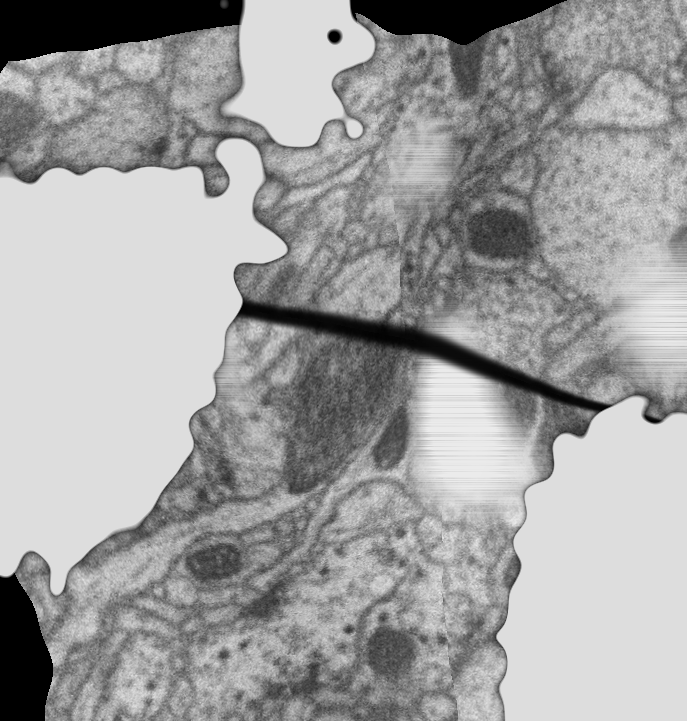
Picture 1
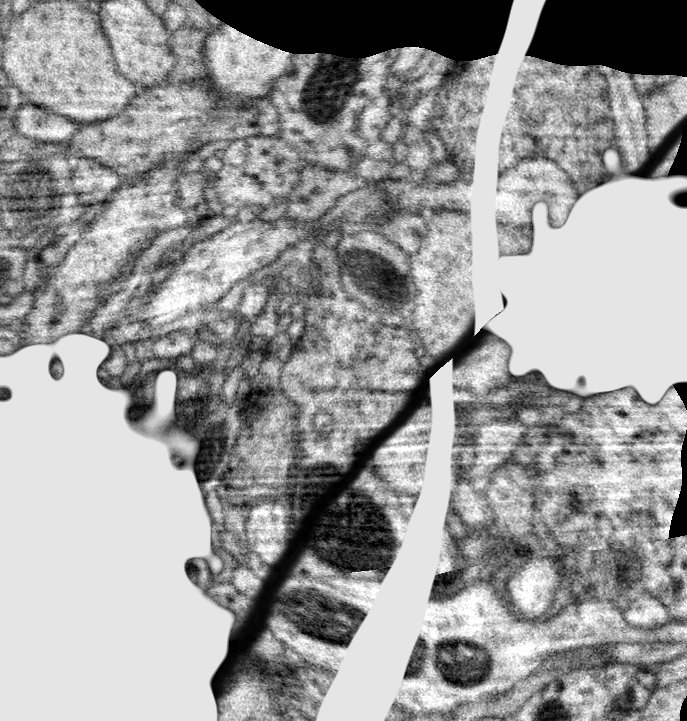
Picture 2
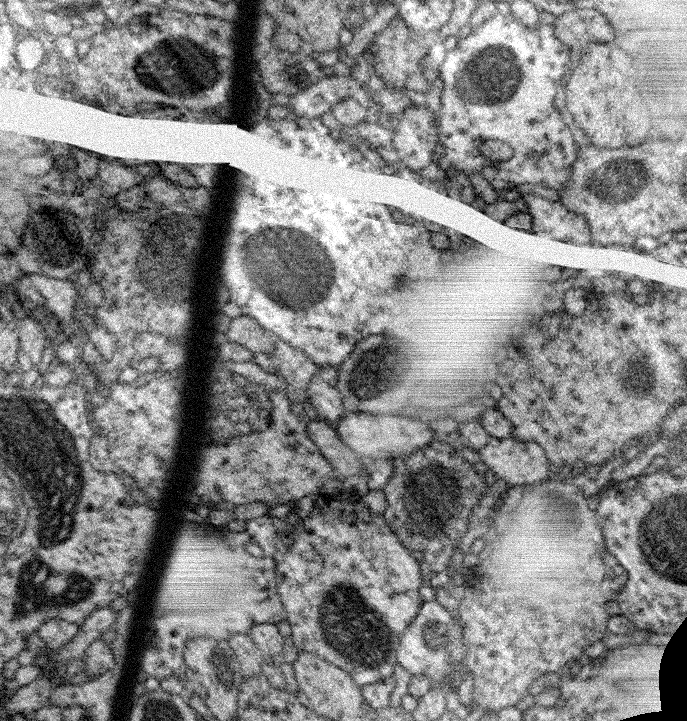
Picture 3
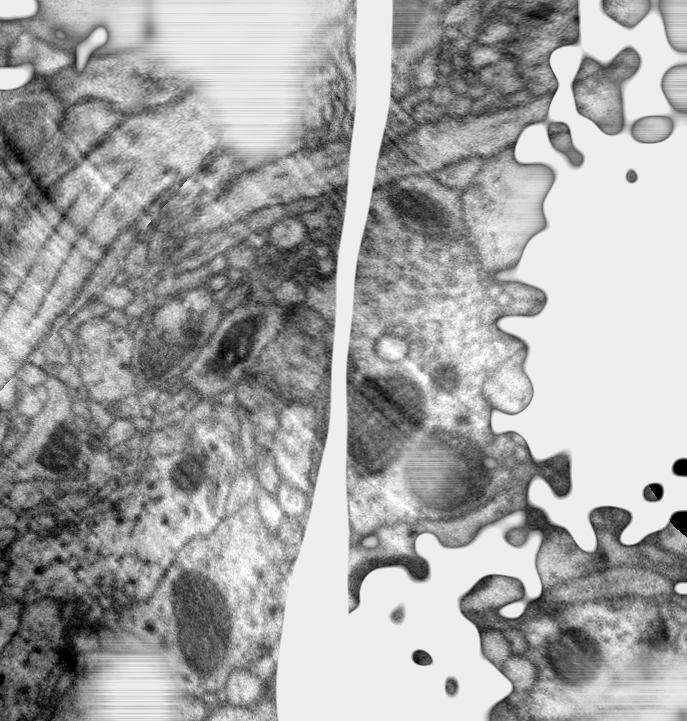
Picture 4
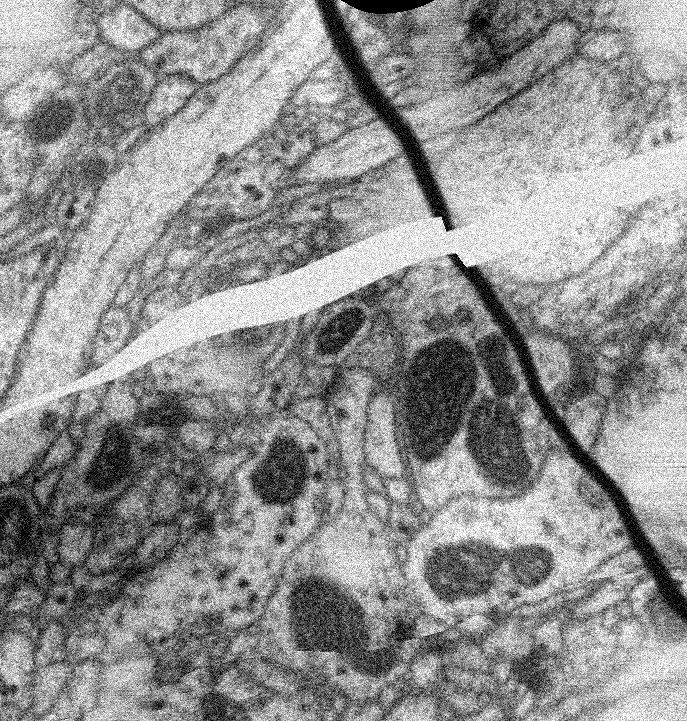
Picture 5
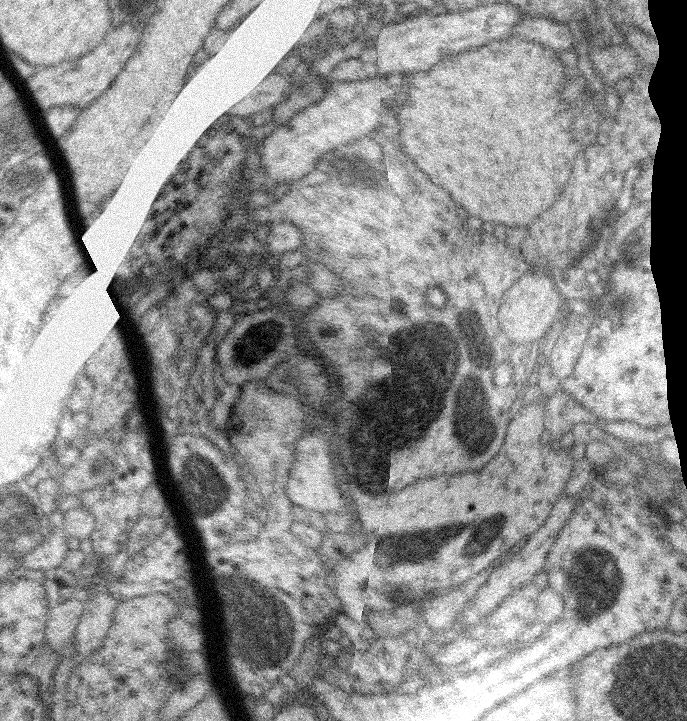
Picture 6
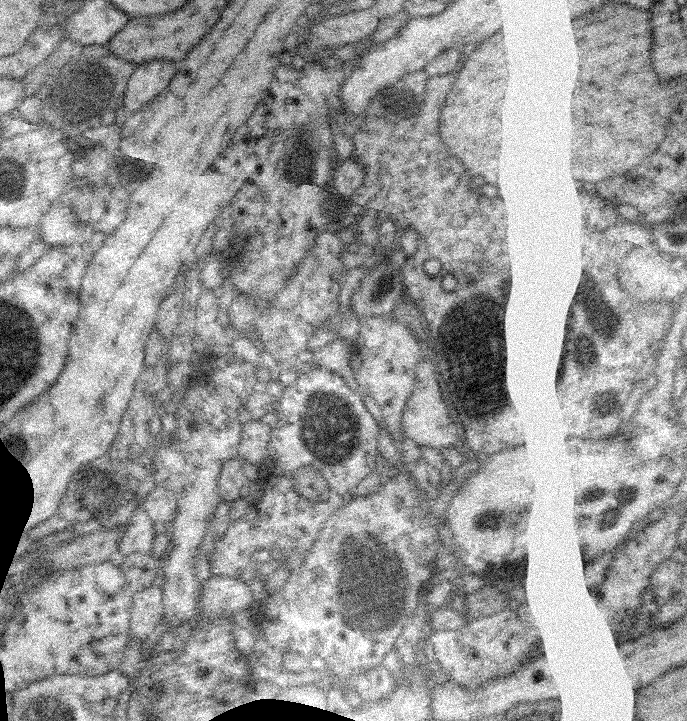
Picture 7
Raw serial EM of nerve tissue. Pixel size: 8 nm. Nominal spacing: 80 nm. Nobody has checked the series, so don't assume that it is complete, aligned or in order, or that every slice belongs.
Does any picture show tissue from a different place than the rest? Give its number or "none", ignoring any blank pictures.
3

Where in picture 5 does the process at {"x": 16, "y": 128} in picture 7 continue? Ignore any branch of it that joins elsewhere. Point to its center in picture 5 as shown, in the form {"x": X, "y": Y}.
{"x": 20, "y": 101}

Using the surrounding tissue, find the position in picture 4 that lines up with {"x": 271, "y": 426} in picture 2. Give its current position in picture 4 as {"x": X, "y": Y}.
{"x": 303, "y": 331}

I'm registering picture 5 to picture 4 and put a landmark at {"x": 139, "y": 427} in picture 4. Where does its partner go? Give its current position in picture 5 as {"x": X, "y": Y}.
{"x": 211, "y": 432}

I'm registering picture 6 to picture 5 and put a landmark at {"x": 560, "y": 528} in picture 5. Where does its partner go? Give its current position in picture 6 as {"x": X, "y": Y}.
{"x": 517, "y": 485}

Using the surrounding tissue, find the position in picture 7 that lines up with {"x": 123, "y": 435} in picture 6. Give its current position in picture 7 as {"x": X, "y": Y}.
{"x": 192, "y": 399}

